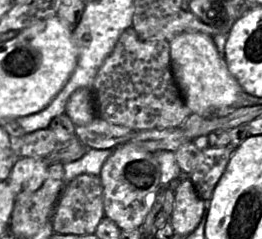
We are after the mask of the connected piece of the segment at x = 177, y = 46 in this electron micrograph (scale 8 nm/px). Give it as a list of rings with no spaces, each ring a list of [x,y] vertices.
[[[183,32],[170,41],[171,69],[182,97],[193,114],[209,116],[236,105],[246,94],[228,70],[211,36],[200,32]]]

